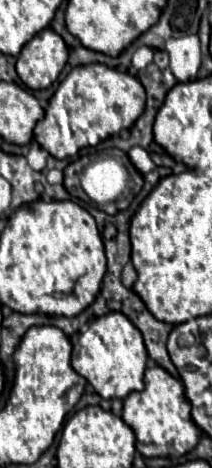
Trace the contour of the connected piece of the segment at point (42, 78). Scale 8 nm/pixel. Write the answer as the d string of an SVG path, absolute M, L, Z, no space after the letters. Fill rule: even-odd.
M51 27L39 31L17 57L17 75L29 89L49 87L67 63L67 45Z

